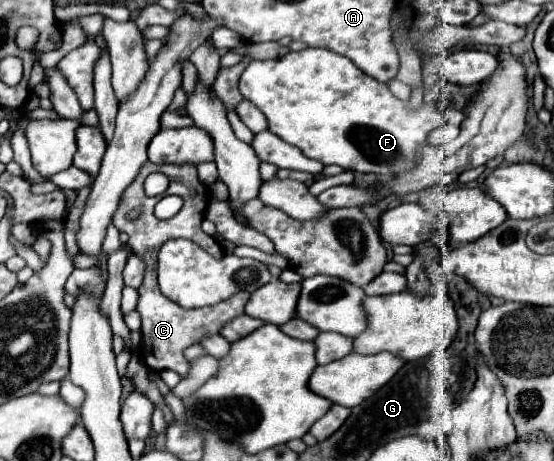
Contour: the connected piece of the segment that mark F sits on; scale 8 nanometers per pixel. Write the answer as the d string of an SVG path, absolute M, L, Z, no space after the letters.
M325 48L290 51L277 60L251 60L241 74L239 90L265 114L269 132L287 144L297 146L305 156L315 158L325 166L337 164L353 172L377 172L393 176L413 168L417 160L417 148L427 142L427 136L433 132L433 128L443 124L441 110L437 106L421 106L419 110L411 112L407 102L395 98L389 92L387 84L369 78L349 58Z

